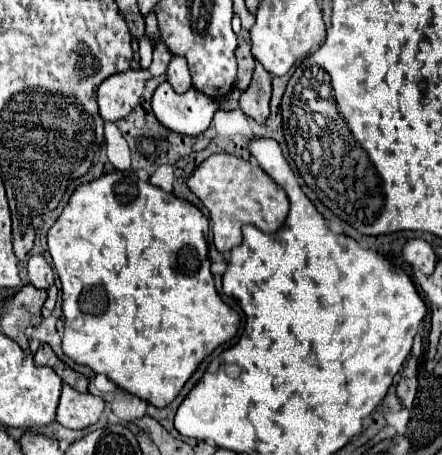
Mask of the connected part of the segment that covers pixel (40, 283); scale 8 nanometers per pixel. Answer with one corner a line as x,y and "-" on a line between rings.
43,255
31,257
29,263
27,263
27,271
29,271
29,281
31,281
33,287
47,291
53,285
53,269
45,261

